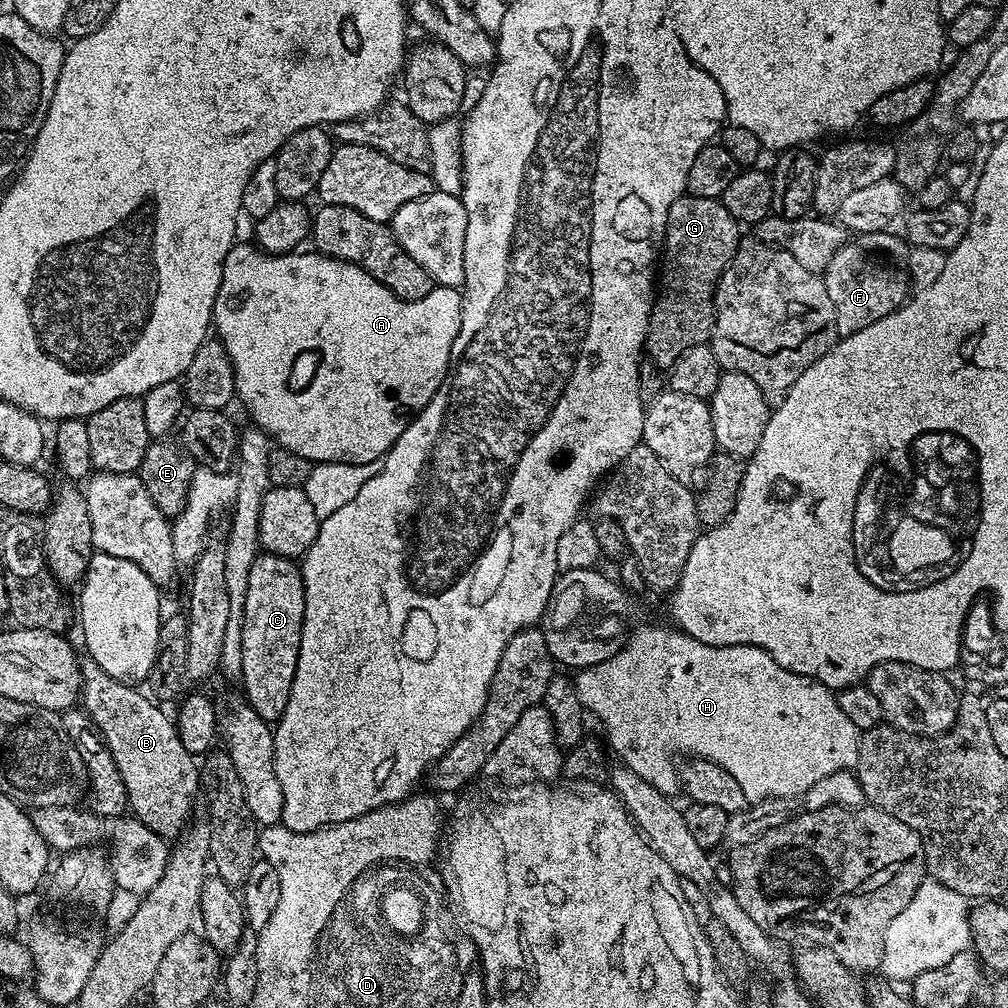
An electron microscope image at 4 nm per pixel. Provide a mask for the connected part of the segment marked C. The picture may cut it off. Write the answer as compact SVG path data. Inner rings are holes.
M257 556L254 566L250 566L250 586L246 589L244 617L240 620L242 670L239 679L244 680L243 699L266 721L279 720L286 710L298 666L305 610L299 563L287 556Z

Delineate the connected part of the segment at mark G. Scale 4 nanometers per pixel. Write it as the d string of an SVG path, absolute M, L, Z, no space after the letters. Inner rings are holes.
M687 194L679 196L678 199L672 203L668 211L668 225L664 231L664 242L662 245L662 268L664 264L665 272L658 276L658 295L652 302L652 313L648 315L648 338L646 341L646 356L655 362L661 370L671 369L672 365L678 362L678 358L686 351L699 344L708 344L712 339L712 327L716 321L716 284L720 280L720 275L724 272L726 267L732 260L732 255L736 253L737 248L742 243L741 225L727 212L719 199L711 200L710 198L698 198L697 196L689 196Z

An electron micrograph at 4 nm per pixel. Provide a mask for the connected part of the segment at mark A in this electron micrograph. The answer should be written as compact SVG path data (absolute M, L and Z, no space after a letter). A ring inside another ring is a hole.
M255 243L233 244L226 254L222 266L222 282L218 286L218 294L214 298L212 307L212 328L215 339L219 340L232 363L232 373L236 379L236 396L244 403L246 411L252 415L251 423L261 428L269 438L279 447L290 450L294 454L302 454L302 458L312 461L313 465L320 463L368 463L384 457L398 442L402 430L410 426L410 422L421 410L428 405L430 398L442 386L442 382L448 377L448 363L450 362L450 350L454 346L454 338L458 334L460 325L460 302L462 292L460 288L441 288L434 286L426 298L417 300L399 300L382 282L378 282L366 270L362 270L356 264L345 260L335 260L333 256L322 256L315 250L293 250L283 254L273 254L261 250ZM307 352L316 352L316 373L312 381L305 388L295 392L288 385L288 379L296 368L296 359Z

